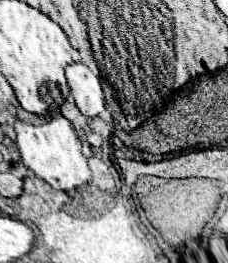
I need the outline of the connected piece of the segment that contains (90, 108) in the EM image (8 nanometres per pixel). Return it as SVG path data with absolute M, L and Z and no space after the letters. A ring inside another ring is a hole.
M72 63L66 67L66 79L70 85L70 93L86 117L96 117L106 109L104 91L100 79L88 69L84 63Z

